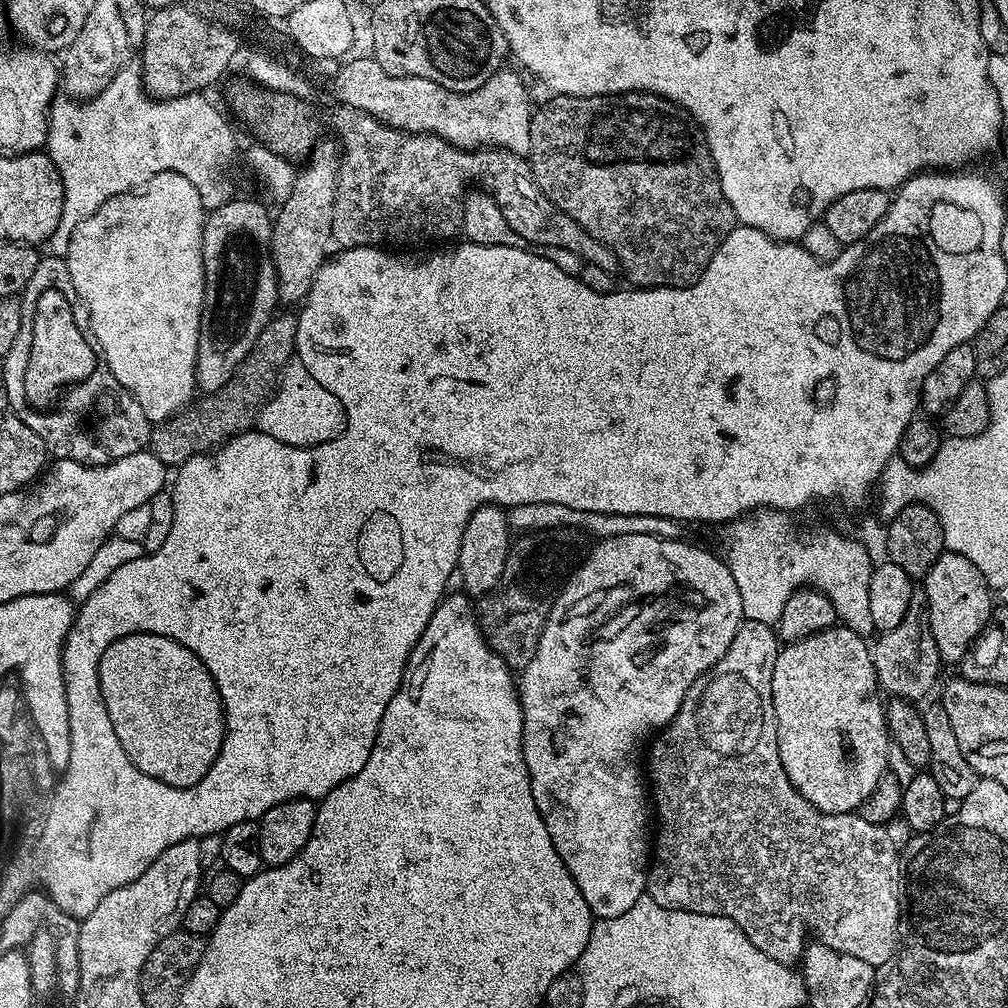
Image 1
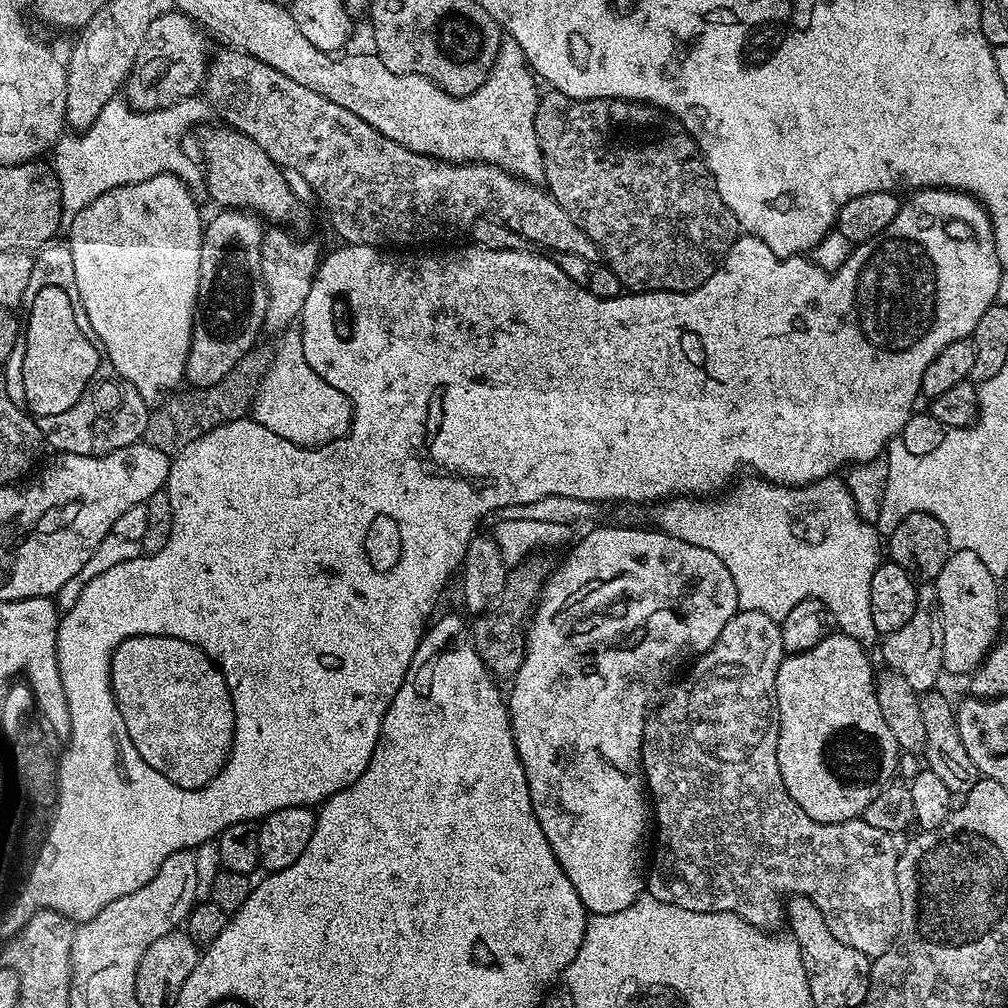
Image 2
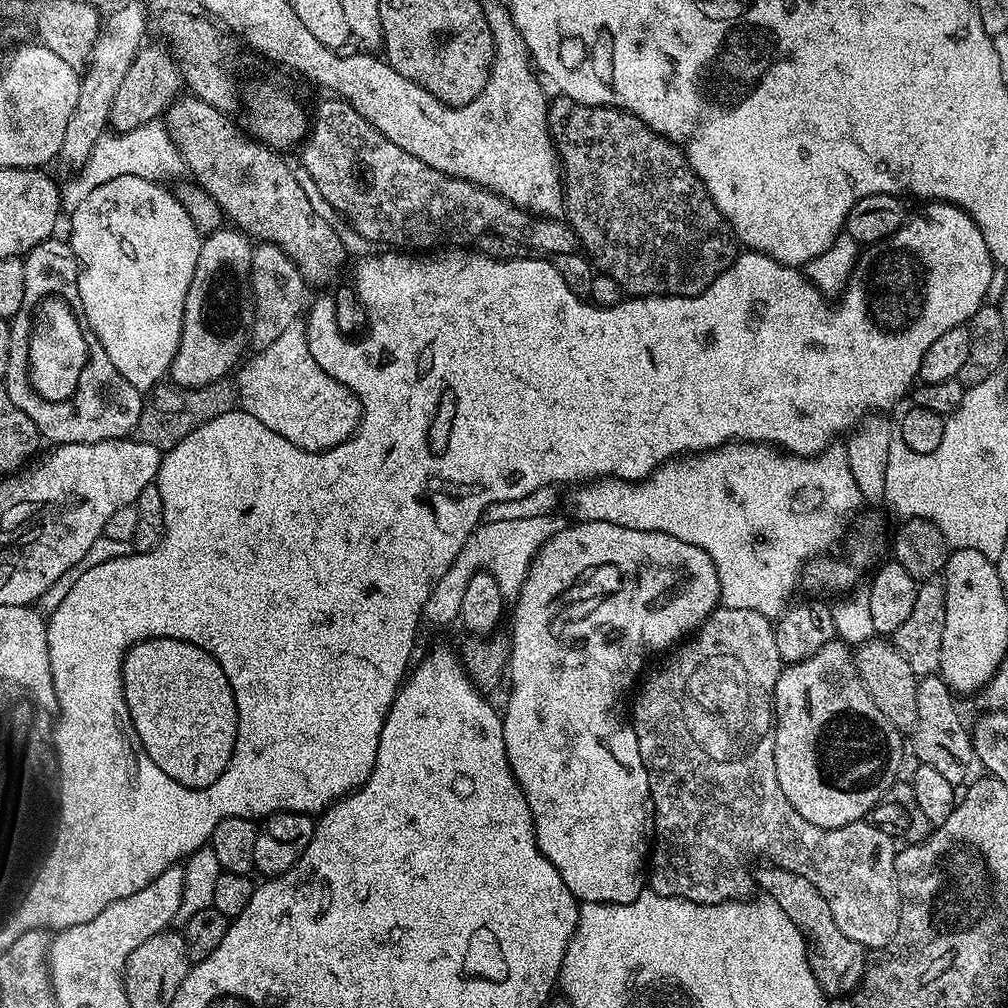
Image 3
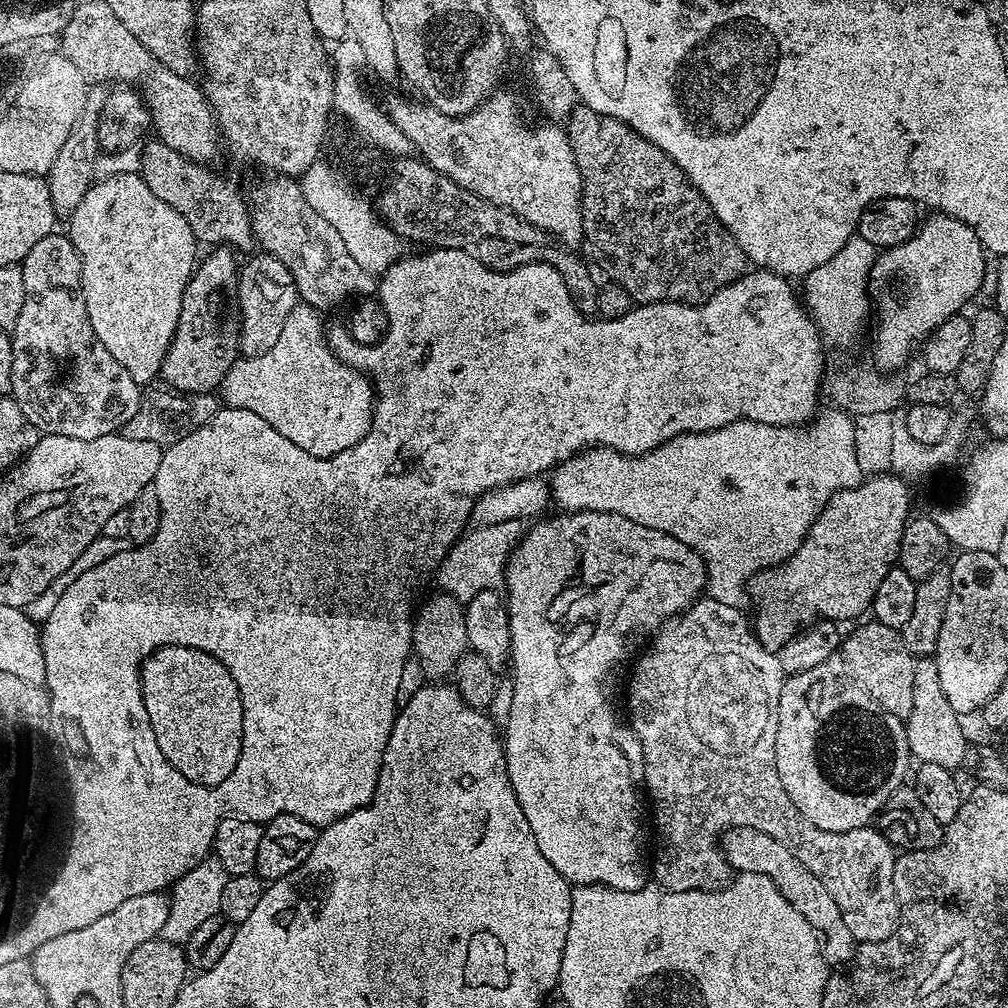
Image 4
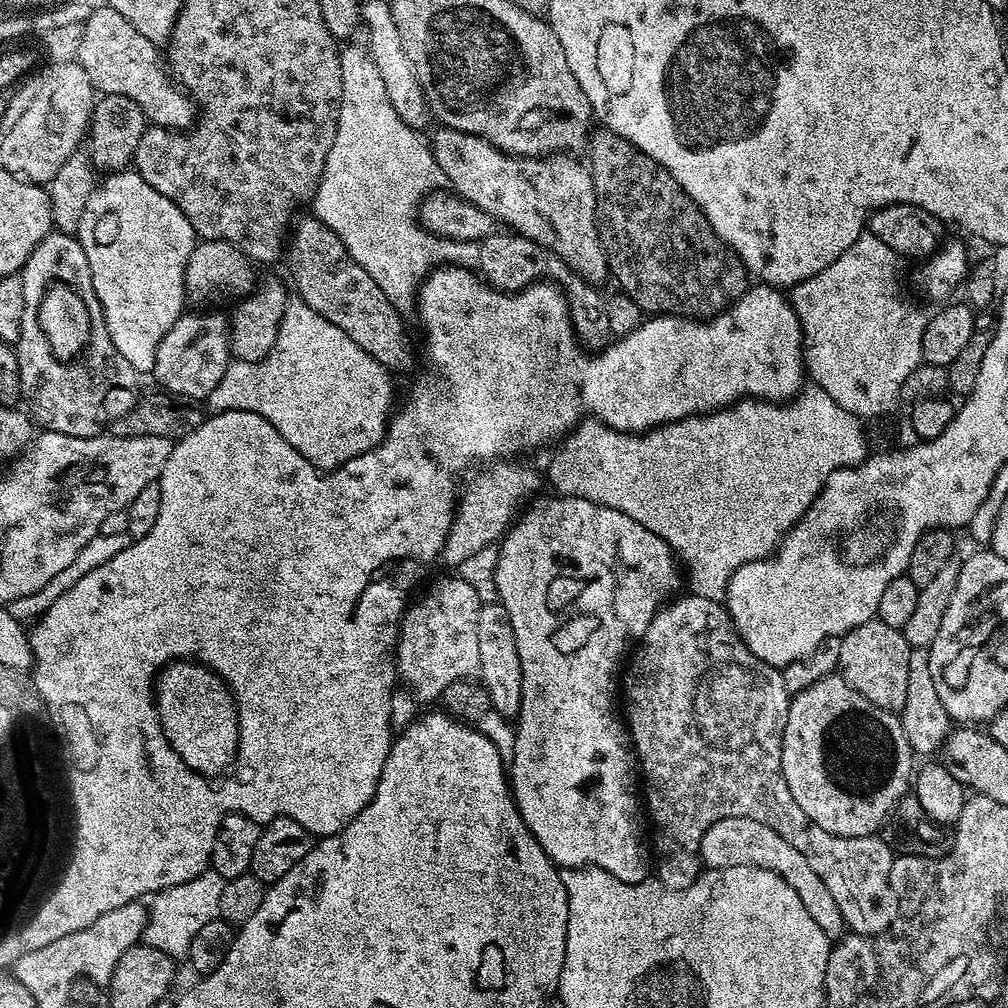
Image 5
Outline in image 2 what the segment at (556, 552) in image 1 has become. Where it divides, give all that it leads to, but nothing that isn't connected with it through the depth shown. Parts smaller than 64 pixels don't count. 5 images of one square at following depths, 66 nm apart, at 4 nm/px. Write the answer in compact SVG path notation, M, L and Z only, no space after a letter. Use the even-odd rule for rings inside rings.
M533 554L510 568L502 594L494 598L488 609L479 613L470 624L470 639L474 650L493 677L515 677L524 661L526 647L526 629L532 619L532 613L539 601L541 592L553 571L553 561L548 561L544 554Z

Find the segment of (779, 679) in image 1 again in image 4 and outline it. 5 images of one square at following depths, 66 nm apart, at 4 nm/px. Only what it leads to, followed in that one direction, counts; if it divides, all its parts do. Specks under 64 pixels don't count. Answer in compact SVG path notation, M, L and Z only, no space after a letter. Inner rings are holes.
M843 655L831 656L822 666L787 677L782 686L782 698L778 698L776 765L790 802L794 802L811 824L827 832L869 827L886 798L905 783L910 753L904 726L901 717L882 710L848 675Z

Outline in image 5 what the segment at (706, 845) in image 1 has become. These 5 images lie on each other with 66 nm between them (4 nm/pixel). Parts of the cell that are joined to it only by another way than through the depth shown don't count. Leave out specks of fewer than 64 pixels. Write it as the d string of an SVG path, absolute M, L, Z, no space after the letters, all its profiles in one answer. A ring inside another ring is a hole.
M691 594L681 595L665 604L659 612L654 614L650 626L646 626L646 634L635 645L635 648L636 653L633 656L631 653L622 672L622 704L623 707L624 704L628 707L626 727L630 733L634 755L638 761L638 772L642 777L642 796L646 801L646 812L650 817L651 827L652 824L656 827L656 840L654 836L655 879L666 888L682 889L690 886L702 871L700 863L702 834L706 834L706 830L710 830L710 826L714 826L714 822L718 822L722 818L754 818L754 822L763 822L766 826L770 826L770 830L782 834L782 838L786 838L786 842L790 842L790 846L794 846L794 850L799 850L806 857L806 862L810 862L812 869L818 873L818 878L822 878L822 882L826 882L830 894L834 894L834 902L838 902L838 910L842 914L845 925L851 931L863 936L876 936L889 928L895 922L898 914L898 898L890 886L890 870L892 869L894 853L888 847L888 841L879 835L859 836L858 838L835 836L822 830L822 826L810 822L810 818L806 818L806 814L802 814L802 806L798 806L798 802L794 802L794 794L790 794L790 786L786 786L786 778L782 774L782 734L786 726L786 714L790 699L783 671L762 662L762 658L755 656L746 647L744 639L736 633L736 628L732 625L732 618L728 614L727 607L719 600Z

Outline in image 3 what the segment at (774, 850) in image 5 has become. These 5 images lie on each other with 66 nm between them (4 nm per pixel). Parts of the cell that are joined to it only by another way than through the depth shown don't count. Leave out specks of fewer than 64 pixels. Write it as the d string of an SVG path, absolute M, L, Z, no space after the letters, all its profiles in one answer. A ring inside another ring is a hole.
M768 866L764 872L763 891L779 902L782 910L790 917L790 922L798 926L798 930L808 941L808 961L825 997L847 996L853 992L864 976L866 950L858 942L846 938L842 930L838 930L838 922L834 922L834 914L830 914L830 906L826 898L822 898L820 891L806 878L775 866Z

